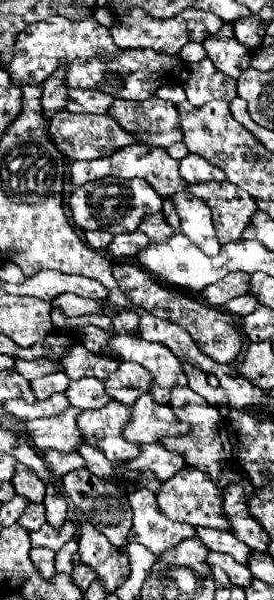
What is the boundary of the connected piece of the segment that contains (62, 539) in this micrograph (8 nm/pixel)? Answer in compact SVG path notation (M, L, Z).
M66 522L60 530L44 524L40 530L30 532L30 540L32 540L32 548L50 548L54 552L58 552L62 548L62 544L66 544L68 540L72 540L76 534L76 524L74 522Z

